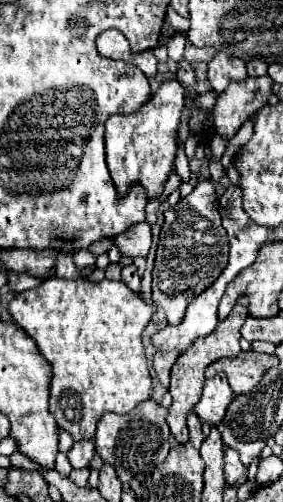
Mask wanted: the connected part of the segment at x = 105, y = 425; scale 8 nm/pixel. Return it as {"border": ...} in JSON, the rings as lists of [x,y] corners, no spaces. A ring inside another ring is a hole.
{"border":[[[146,399],[132,413],[126,415],[104,413],[100,417],[96,429],[96,453],[116,469],[122,483],[130,483],[132,479],[144,483],[146,475],[150,475],[152,469],[156,469],[168,455],[170,449],[168,439],[170,439],[170,429],[166,423],[166,409],[152,399]],[[136,419],[142,419],[142,425],[128,425],[130,421]]]}

